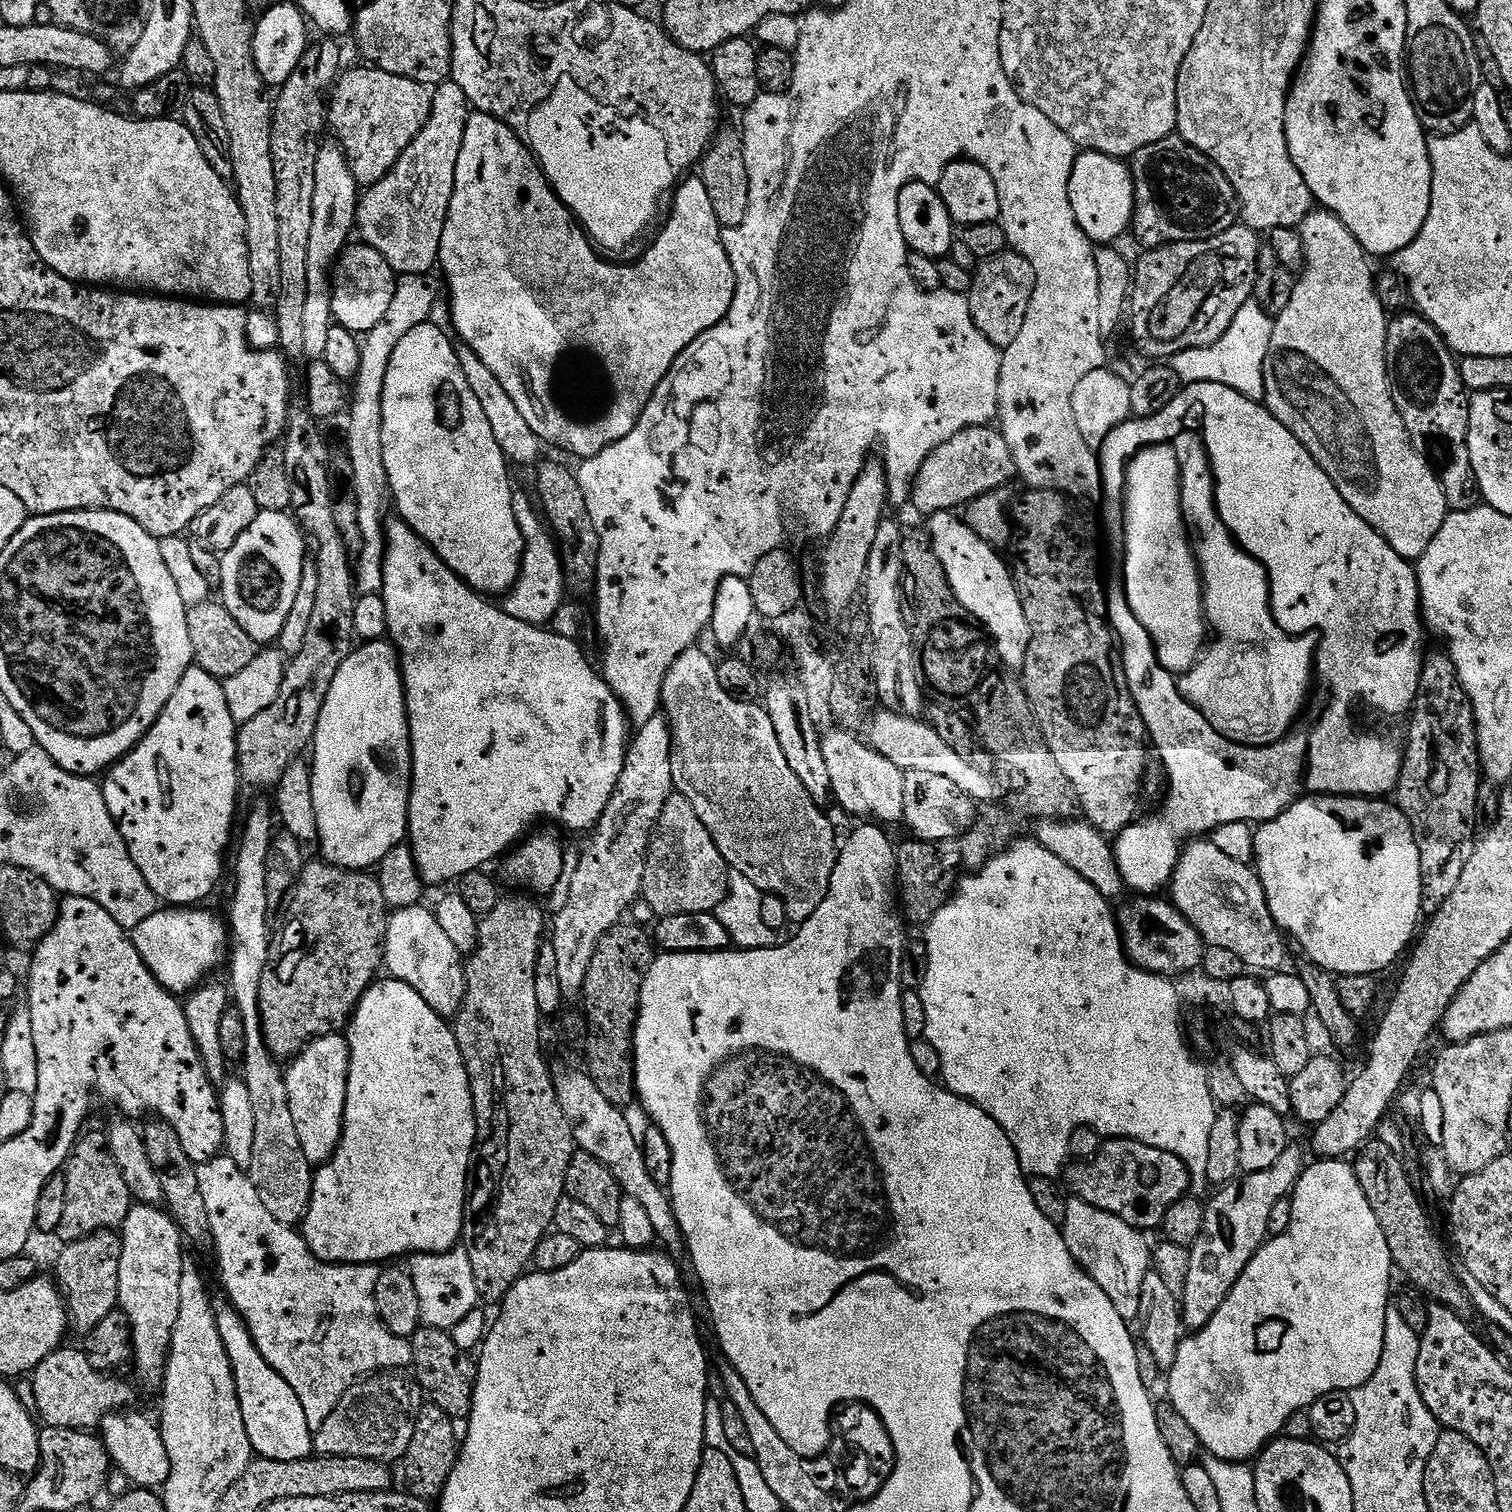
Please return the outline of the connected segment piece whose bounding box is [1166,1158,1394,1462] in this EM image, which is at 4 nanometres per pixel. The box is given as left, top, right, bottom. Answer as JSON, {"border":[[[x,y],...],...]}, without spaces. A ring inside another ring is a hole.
{"border":[[[1323,1158],[1309,1163],[1290,1193],[1292,1201],[1292,1221],[1281,1234],[1273,1236],[1254,1254],[1250,1266],[1238,1278],[1234,1290],[1218,1306],[1218,1314],[1210,1318],[1205,1328],[1185,1335],[1184,1341],[1178,1346],[1178,1358],[1174,1366],[1167,1369],[1167,1399],[1176,1407],[1178,1414],[1190,1422],[1194,1434],[1198,1434],[1200,1447],[1207,1455],[1217,1456],[1223,1460],[1251,1461],[1283,1433],[1286,1422],[1296,1412],[1311,1408],[1314,1401],[1322,1398],[1322,1394],[1331,1392],[1351,1392],[1353,1388],[1361,1388],[1378,1370],[1378,1362],[1382,1362],[1382,1346],[1386,1334],[1386,1314],[1390,1307],[1388,1291],[1392,1288],[1392,1272],[1394,1265],[1390,1246],[1386,1242],[1386,1234],[1382,1234],[1382,1226],[1378,1226],[1378,1218],[1374,1218],[1374,1210],[1370,1210],[1370,1202],[1366,1202],[1366,1194],[1356,1177],[1356,1169],[1347,1159],[1326,1160]]]}

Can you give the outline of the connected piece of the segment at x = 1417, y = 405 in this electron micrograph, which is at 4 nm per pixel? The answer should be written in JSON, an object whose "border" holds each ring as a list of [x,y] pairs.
{"border":[[[1419,314],[1400,316],[1388,325],[1386,338],[1386,370],[1392,387],[1394,406],[1406,422],[1406,430],[1420,454],[1430,461],[1440,478],[1440,485],[1446,494],[1449,512],[1461,512],[1479,508],[1482,504],[1480,490],[1476,486],[1476,476],[1472,472],[1470,450],[1468,449],[1468,427],[1470,426],[1470,393],[1464,387],[1460,365],[1444,336],[1430,321]]]}

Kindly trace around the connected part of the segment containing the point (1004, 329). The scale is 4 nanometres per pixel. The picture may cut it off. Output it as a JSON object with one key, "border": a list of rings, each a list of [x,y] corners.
{"border":[[[1006,250],[989,260],[979,261],[971,273],[972,289],[966,292],[968,313],[972,315],[974,326],[990,340],[994,347],[1005,350],[1018,338],[1025,325],[1026,312],[1036,288],[1036,275],[1017,252]]]}

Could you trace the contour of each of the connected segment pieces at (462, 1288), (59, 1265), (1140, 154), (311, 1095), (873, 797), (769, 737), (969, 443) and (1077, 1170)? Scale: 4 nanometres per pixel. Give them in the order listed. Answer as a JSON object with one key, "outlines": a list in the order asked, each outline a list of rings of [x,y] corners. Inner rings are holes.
{"outlines":[[[[457,1246],[441,1253],[415,1253],[409,1259],[408,1269],[418,1293],[420,1320],[425,1327],[450,1332],[479,1305],[474,1270],[465,1247]]],[[[116,1230],[91,1232],[86,1238],[63,1245],[60,1257],[56,1260],[54,1279],[60,1286],[60,1293],[68,1306],[68,1319],[71,1327],[86,1334],[106,1318],[106,1314],[117,1311],[118,1266],[124,1245],[121,1233]]],[[[1173,134],[1162,138],[1162,142],[1154,142],[1150,146],[1146,146],[1142,150],[1138,150],[1130,158],[1130,167],[1132,170],[1132,181],[1134,182],[1134,190],[1136,191],[1136,209],[1132,211],[1131,235],[1136,235],[1136,240],[1141,244],[1141,249],[1161,248],[1163,244],[1177,244],[1183,240],[1208,240],[1211,236],[1222,234],[1226,230],[1236,227],[1240,220],[1240,203],[1234,194],[1234,186],[1230,186],[1230,178],[1226,178],[1226,174],[1222,174],[1222,170],[1218,170],[1218,166],[1214,166],[1209,162],[1197,148],[1191,148],[1185,140],[1181,140],[1179,135]]],[[[343,1035],[321,1036],[312,1041],[299,1056],[287,1065],[290,1114],[294,1114],[294,1127],[298,1130],[298,1142],[302,1142],[302,1154],[314,1166],[328,1163],[340,1144],[344,1129],[346,1086],[350,1070],[350,1050]]],[[[825,731],[820,742],[822,758],[826,758],[826,770],[830,770],[835,803],[840,803],[852,816],[871,818],[884,826],[889,826],[888,824],[894,823],[895,820],[903,821],[904,769],[894,766],[890,758],[875,752],[871,744],[861,737],[860,741],[851,731],[835,731]]],[[[693,646],[676,659],[664,679],[660,707],[672,732],[673,789],[694,806],[694,814],[698,814],[702,826],[714,838],[731,871],[746,874],[760,892],[780,898],[785,904],[785,917],[795,922],[806,921],[828,897],[838,855],[836,832],[824,817],[825,809],[815,804],[798,774],[790,770],[786,754],[778,746],[778,734],[774,734],[774,722],[770,722],[767,707],[730,698],[718,683],[716,666],[715,659],[711,660],[700,646]]],[[[992,426],[967,428],[954,434],[950,442],[942,442],[942,446],[922,462],[916,479],[912,481],[910,504],[925,514],[960,510],[987,492],[1003,489],[1004,483],[1016,475],[1010,447],[999,430]]],[[[1108,1138],[1101,1143],[1097,1156],[1069,1163],[1062,1173],[1062,1184],[1075,1199],[1090,1202],[1090,1206],[1098,1206],[1098,1210],[1106,1210],[1122,1218],[1122,1222],[1130,1226],[1141,1230],[1149,1230],[1148,1228],[1156,1230],[1161,1227],[1170,1206],[1189,1195],[1190,1173],[1188,1167],[1174,1154],[1166,1154],[1137,1140]]]]}

